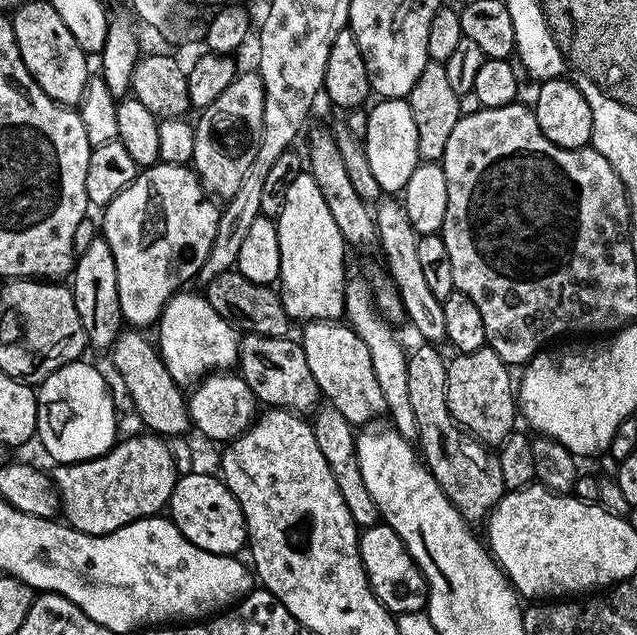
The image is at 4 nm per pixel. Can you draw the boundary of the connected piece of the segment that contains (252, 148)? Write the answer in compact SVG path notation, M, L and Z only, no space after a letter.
M242 70L195 119L195 153L191 166L210 196L227 201L238 192L247 168L255 161L255 153L259 153L264 104L265 90L260 74L256 70Z

